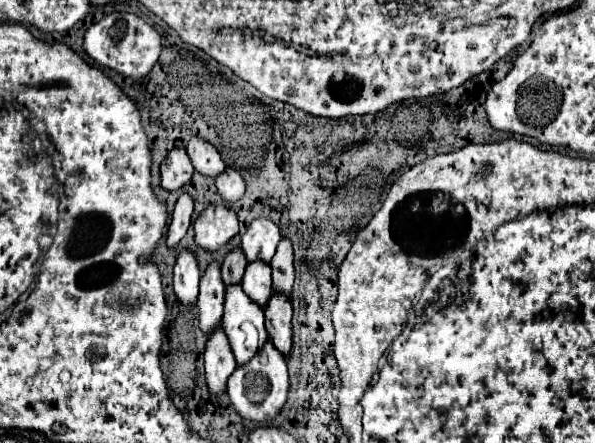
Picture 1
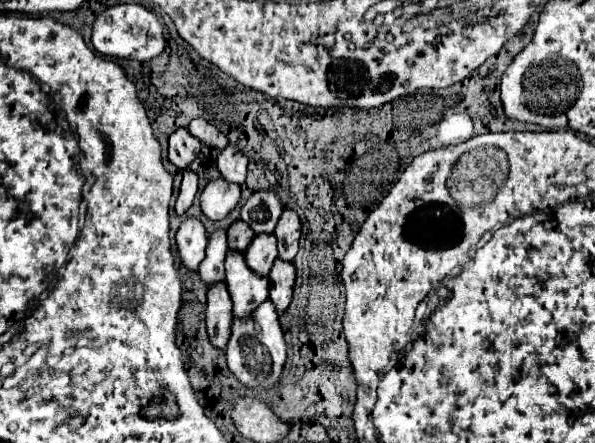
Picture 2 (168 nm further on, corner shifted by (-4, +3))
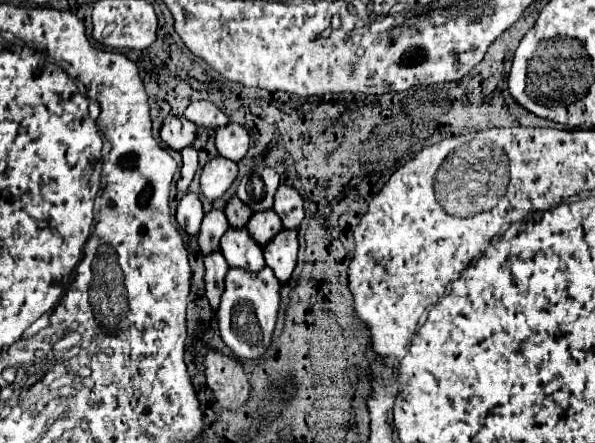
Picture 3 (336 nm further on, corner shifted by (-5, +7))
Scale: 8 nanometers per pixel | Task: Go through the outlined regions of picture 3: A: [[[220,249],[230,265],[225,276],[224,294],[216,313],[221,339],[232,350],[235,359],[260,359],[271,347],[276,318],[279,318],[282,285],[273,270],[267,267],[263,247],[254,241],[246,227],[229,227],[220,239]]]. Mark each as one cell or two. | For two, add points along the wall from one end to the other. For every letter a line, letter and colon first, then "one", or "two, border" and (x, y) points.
A: two, border (267, 267), (257, 272), (248, 271), (243, 268), (230, 268)

